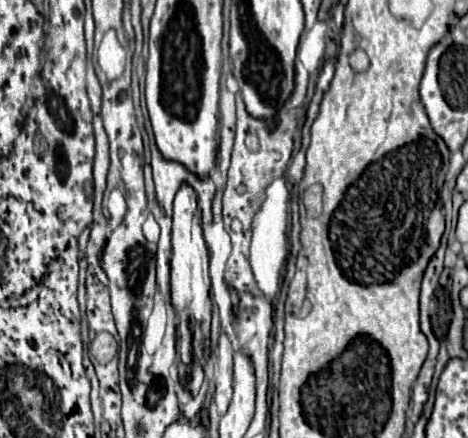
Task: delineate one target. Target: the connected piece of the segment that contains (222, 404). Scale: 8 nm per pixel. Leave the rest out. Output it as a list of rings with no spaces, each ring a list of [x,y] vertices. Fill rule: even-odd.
[[[221,333],[219,349],[217,349],[219,361],[217,361],[217,391],[215,391],[215,405],[219,415],[225,415],[231,395],[233,395],[233,347],[227,335]],[[229,351],[229,353],[227,353]]]

